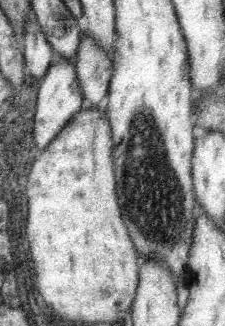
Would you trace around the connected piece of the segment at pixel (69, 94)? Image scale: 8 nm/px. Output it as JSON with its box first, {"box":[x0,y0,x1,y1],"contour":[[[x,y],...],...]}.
{"box":[33,56,85,150],"contour":[[[56,56],[52,66],[41,79],[37,94],[37,107],[33,138],[39,150],[46,148],[48,143],[67,125],[67,122],[85,105],[85,98],[76,74],[75,61]]]}

